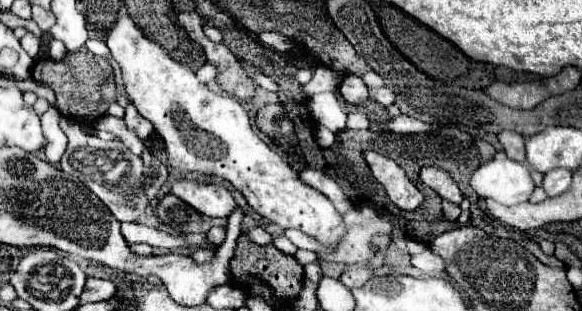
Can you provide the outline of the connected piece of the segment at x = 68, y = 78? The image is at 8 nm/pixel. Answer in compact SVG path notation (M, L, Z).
M83 49L67 53L61 61L37 61L31 77L39 83L49 85L55 91L55 107L69 119L87 121L87 119L99 119L107 113L107 107L117 101L117 87L113 77L113 67L105 57L97 57L89 51L83 53Z

